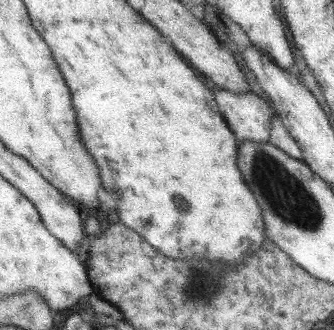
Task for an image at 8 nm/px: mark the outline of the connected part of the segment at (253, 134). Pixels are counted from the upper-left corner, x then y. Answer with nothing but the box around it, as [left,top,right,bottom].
[214,87,272,143]

